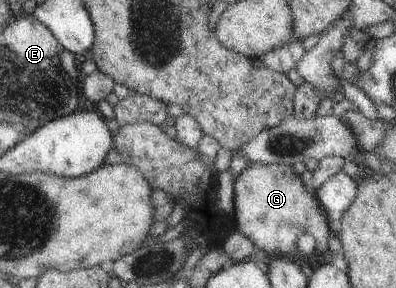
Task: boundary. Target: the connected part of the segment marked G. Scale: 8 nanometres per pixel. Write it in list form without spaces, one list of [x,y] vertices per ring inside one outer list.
[[[254,163],[247,167],[234,179],[234,196],[232,199],[232,215],[234,214],[235,231],[244,235],[254,247],[264,253],[268,259],[293,257],[295,244],[301,235],[312,236],[316,242],[313,254],[316,256],[326,253],[327,241],[331,231],[325,216],[320,209],[314,194],[306,191],[300,177],[292,171],[293,167],[282,164]]]

